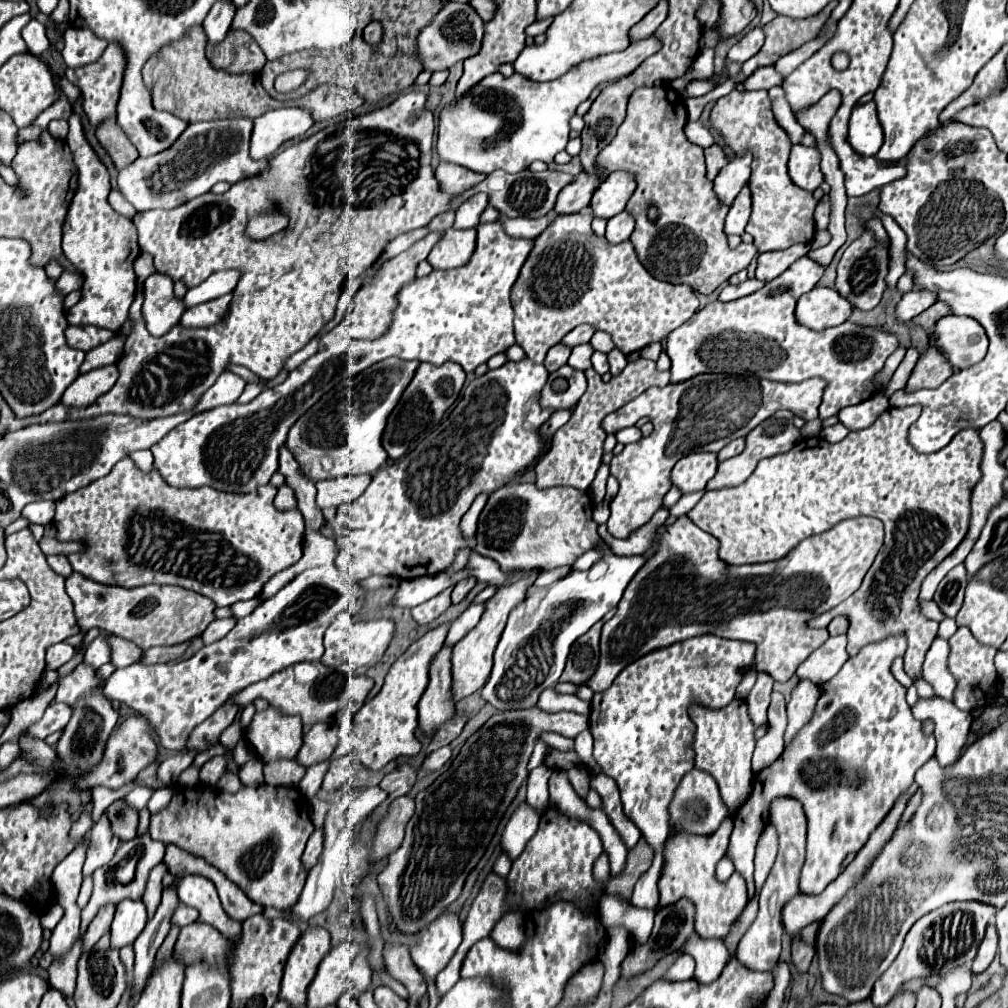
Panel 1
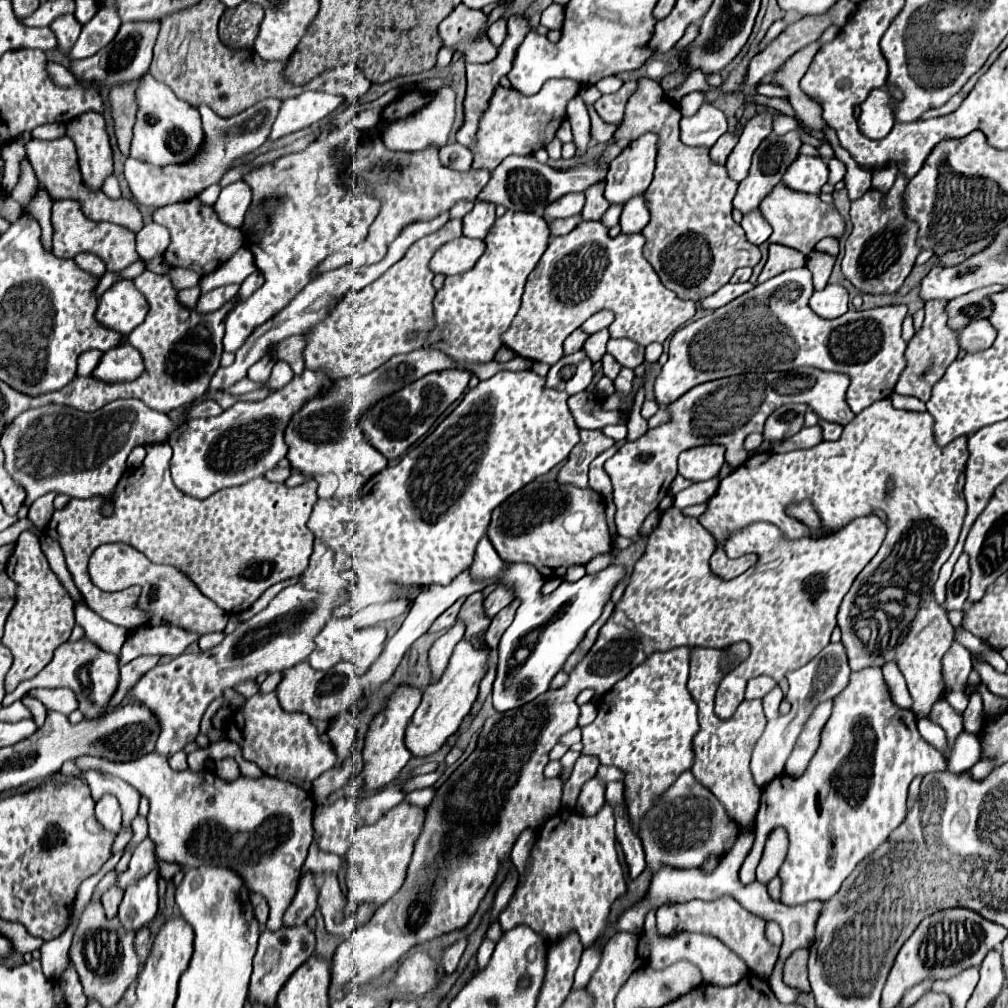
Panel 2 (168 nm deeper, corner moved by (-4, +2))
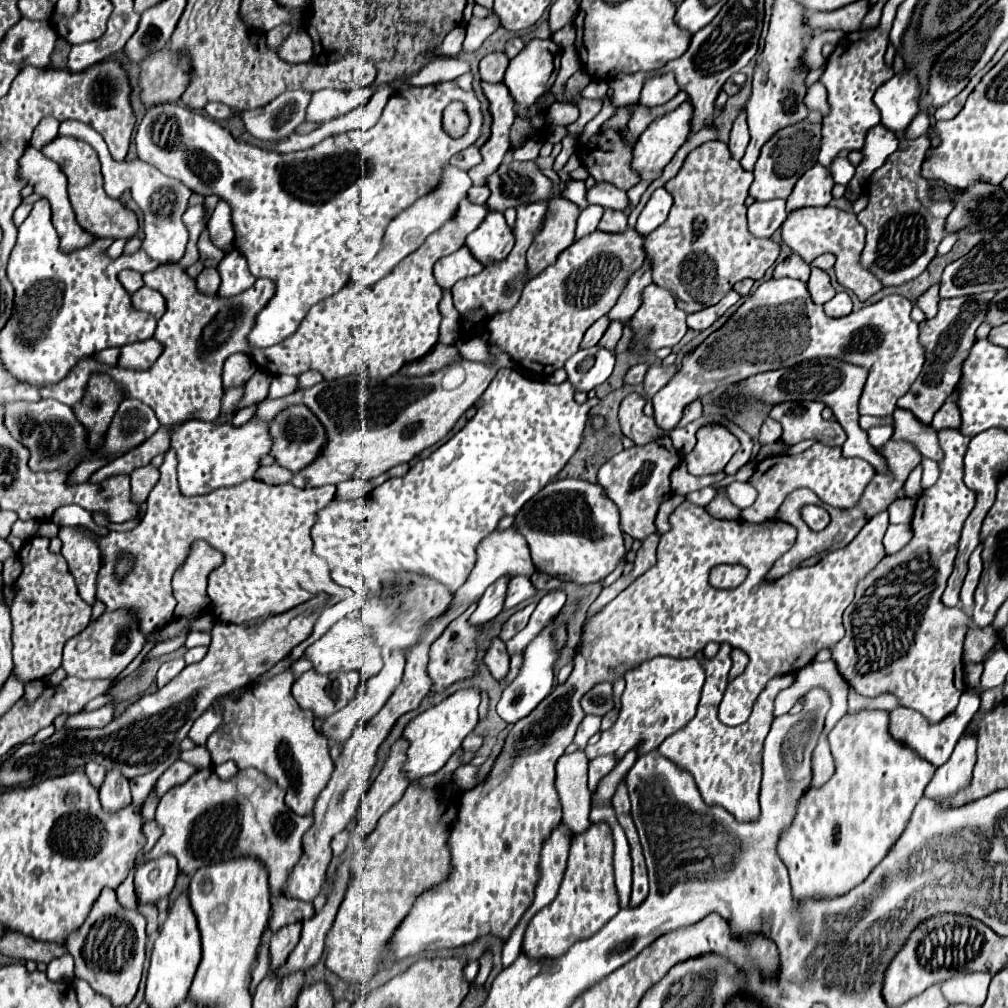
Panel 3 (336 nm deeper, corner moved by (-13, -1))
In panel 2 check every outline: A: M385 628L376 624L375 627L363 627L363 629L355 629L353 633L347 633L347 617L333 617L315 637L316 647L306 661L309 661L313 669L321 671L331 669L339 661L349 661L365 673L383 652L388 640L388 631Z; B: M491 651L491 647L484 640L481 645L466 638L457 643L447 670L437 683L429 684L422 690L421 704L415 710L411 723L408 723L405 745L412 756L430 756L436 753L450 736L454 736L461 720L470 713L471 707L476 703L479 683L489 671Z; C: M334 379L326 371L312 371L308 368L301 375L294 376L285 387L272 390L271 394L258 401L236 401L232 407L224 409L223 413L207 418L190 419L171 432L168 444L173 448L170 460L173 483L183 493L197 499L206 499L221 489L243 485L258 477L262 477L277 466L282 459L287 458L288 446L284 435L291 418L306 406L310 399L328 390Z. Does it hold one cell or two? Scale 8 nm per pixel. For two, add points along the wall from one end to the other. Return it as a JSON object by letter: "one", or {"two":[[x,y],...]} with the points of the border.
{"A":"one","B":"one","C":"one"}

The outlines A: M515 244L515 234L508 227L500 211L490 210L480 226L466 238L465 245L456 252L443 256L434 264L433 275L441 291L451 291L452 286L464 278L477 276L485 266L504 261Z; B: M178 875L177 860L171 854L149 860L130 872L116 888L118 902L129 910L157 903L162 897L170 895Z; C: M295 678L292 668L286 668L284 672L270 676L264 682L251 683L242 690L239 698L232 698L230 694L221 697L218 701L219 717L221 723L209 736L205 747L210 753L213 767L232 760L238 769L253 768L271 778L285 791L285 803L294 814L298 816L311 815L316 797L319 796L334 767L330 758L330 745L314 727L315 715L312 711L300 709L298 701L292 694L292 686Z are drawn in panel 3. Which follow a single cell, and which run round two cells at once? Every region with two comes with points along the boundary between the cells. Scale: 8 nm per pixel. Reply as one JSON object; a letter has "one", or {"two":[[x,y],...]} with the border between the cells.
{"A":{"two":[[465,244],[474,256],[484,267]]},"B":{"two":[[134,870],[133,882],[139,904]]},"C":"one"}

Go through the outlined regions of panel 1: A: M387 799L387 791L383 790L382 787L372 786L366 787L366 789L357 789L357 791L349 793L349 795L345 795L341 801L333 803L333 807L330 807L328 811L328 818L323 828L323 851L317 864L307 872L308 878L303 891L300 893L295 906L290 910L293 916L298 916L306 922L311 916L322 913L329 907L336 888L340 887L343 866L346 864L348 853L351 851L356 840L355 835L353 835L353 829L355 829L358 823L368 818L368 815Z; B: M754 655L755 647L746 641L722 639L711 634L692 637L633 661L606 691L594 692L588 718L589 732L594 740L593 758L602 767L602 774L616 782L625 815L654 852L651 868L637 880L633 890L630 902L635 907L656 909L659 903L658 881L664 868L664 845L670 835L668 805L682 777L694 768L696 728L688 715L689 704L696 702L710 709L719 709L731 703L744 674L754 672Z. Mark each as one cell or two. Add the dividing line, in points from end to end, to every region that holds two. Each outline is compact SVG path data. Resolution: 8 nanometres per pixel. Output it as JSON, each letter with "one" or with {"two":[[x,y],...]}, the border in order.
{"A":"one","B":"one"}

